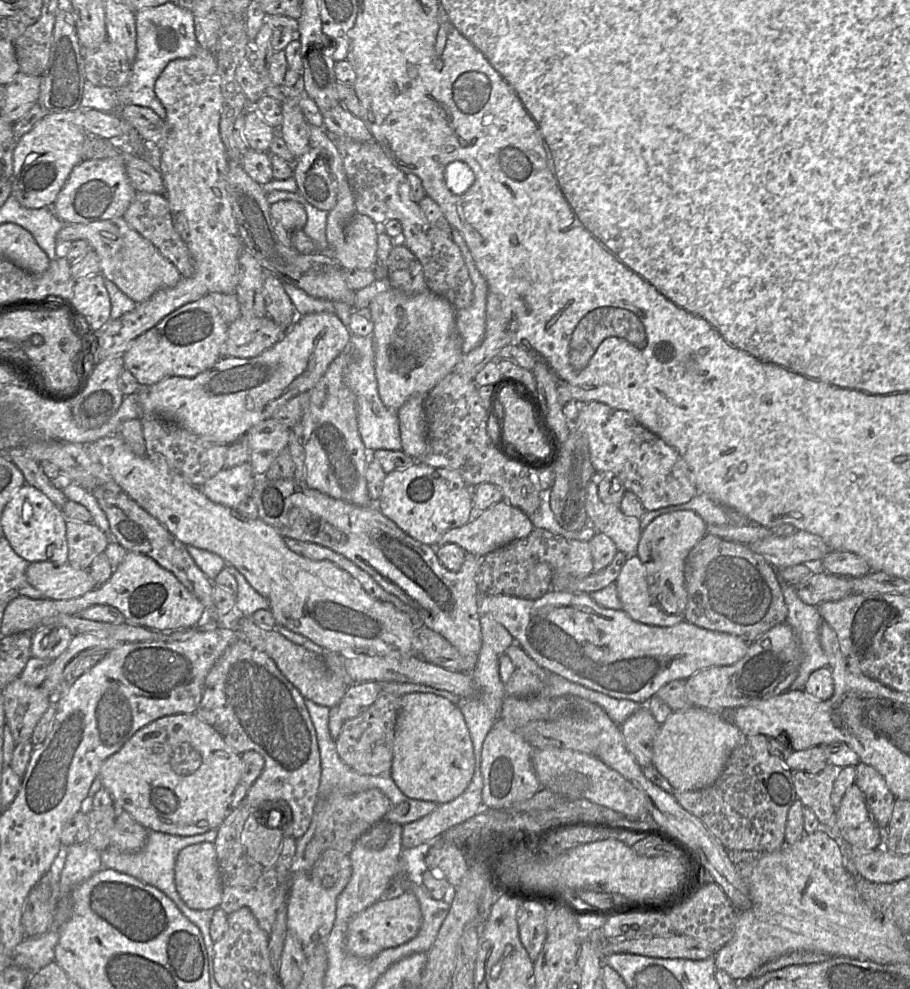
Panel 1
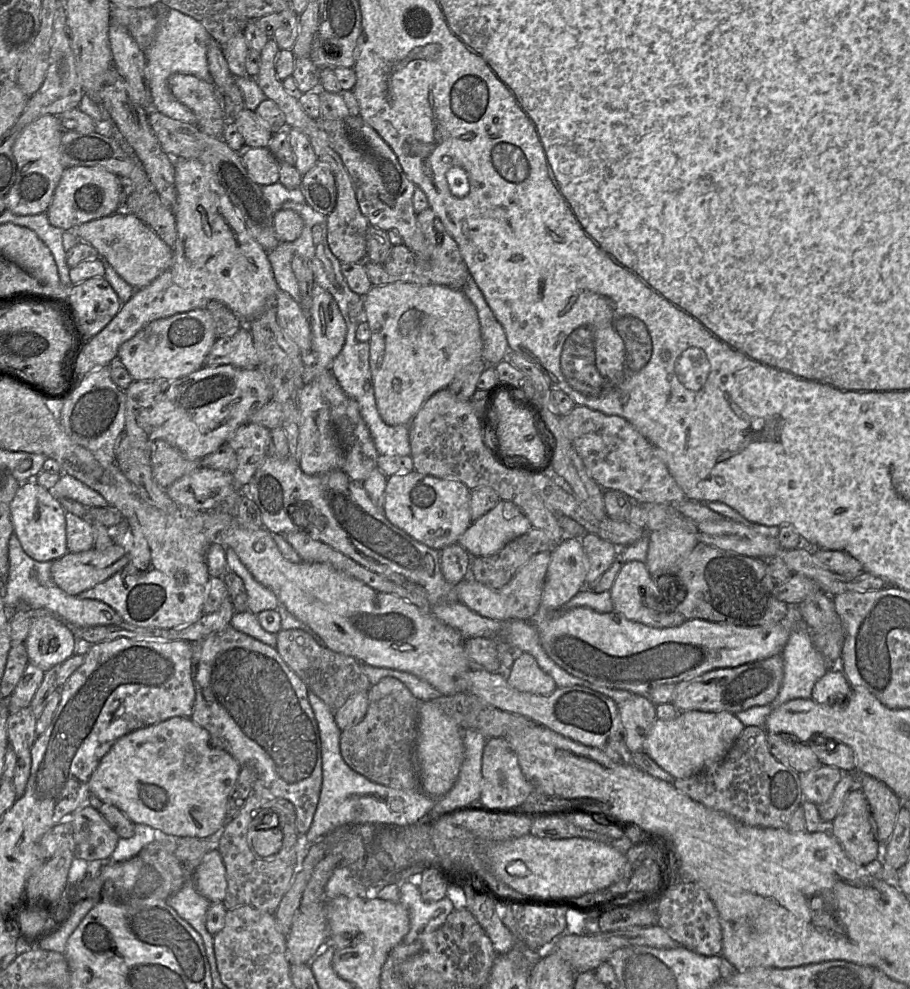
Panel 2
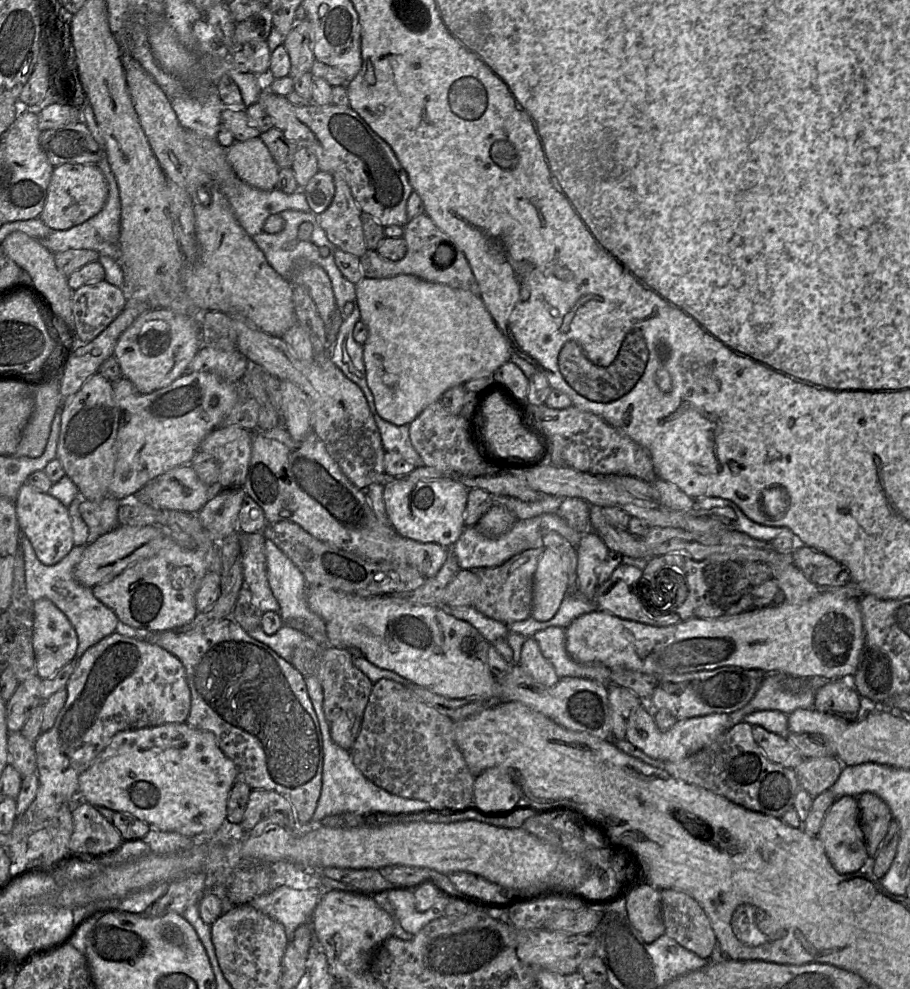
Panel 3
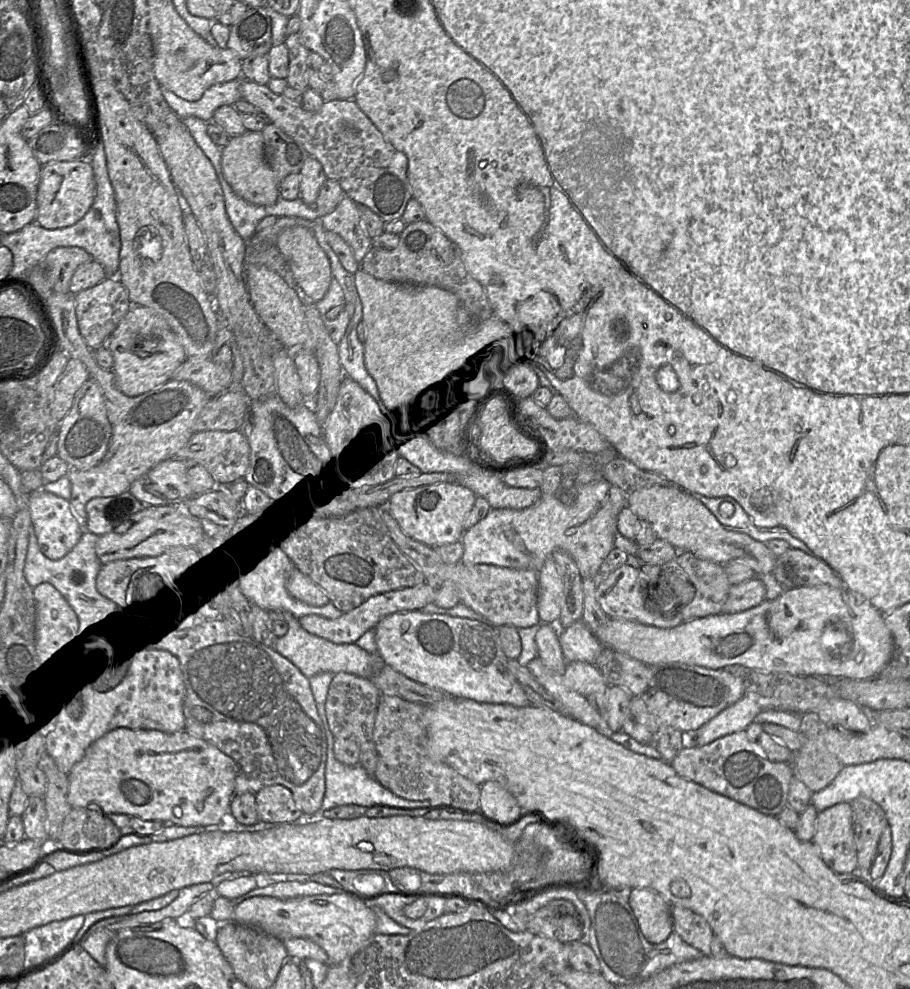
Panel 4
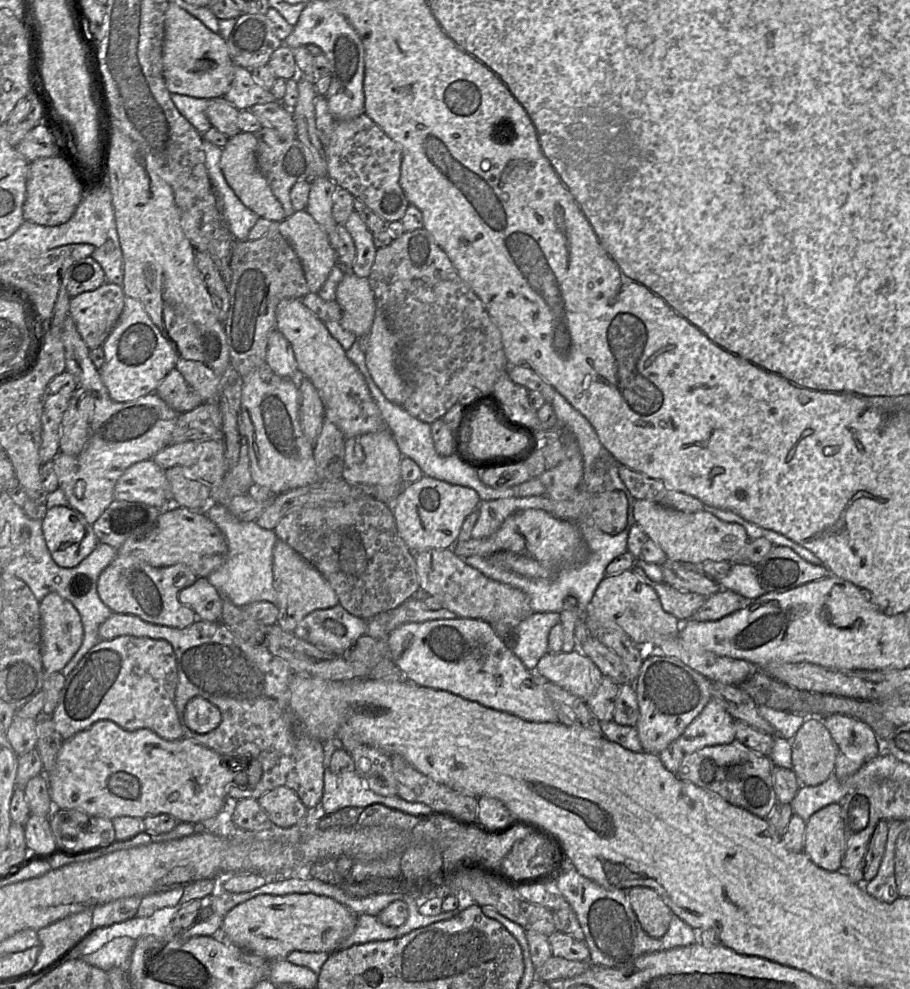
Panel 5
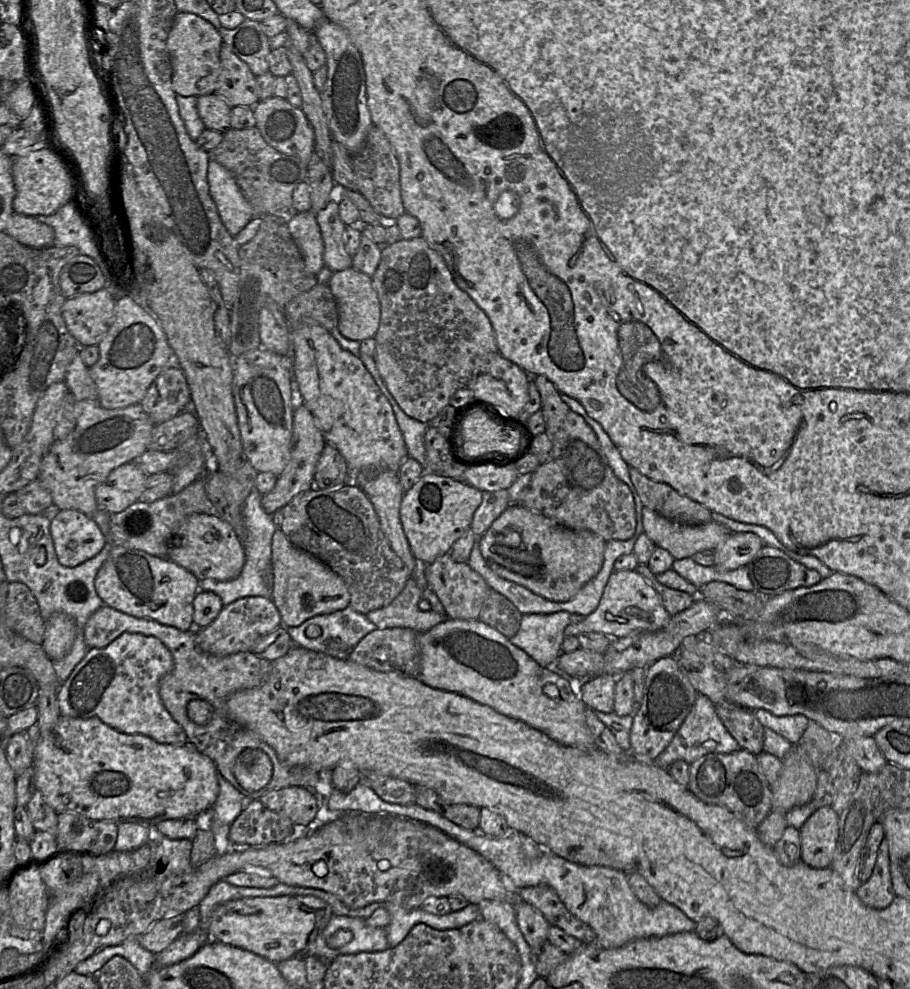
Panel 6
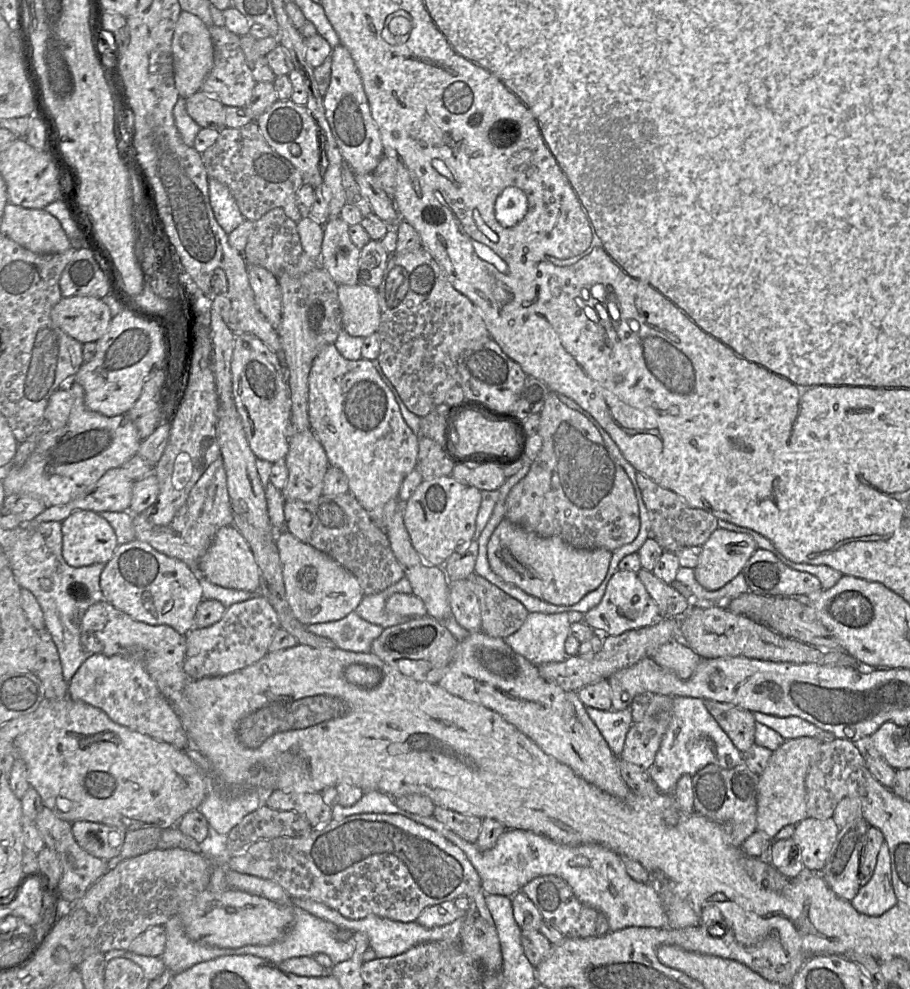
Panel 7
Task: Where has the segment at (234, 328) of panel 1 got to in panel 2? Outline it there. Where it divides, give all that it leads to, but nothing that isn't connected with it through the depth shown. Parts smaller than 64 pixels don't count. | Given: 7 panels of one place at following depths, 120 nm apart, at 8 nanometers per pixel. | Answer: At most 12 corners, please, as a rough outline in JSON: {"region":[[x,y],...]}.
{"region":[[243,324],[217,338],[204,366],[256,368],[253,337]]}

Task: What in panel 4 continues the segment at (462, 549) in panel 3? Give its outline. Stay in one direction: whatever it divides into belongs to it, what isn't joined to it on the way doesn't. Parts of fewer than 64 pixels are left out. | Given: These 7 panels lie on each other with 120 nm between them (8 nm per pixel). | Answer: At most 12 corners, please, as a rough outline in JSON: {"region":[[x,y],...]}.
{"region":[[601,479],[559,499],[491,509],[463,532],[460,563],[538,572],[561,549],[598,580],[630,494]]}

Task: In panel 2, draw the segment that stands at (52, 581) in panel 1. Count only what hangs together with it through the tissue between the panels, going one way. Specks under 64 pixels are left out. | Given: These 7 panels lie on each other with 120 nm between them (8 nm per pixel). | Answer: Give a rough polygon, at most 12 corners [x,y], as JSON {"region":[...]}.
{"region":[[128,546],[67,553],[51,577],[78,596],[121,571]]}

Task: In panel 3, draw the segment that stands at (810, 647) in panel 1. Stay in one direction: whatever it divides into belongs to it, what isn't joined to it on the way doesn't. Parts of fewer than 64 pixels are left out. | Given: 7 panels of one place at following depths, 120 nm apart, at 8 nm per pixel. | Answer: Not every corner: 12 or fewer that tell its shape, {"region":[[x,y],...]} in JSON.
{"region":[[767,673],[750,702],[729,714],[730,727],[757,711],[788,715],[814,706],[815,692],[788,693]]}

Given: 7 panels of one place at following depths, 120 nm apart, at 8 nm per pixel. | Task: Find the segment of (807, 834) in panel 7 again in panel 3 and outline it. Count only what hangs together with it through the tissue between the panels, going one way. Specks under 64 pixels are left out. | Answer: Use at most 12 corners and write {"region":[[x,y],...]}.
{"region":[[842,796],[817,835],[840,874],[865,870],[857,797]]}

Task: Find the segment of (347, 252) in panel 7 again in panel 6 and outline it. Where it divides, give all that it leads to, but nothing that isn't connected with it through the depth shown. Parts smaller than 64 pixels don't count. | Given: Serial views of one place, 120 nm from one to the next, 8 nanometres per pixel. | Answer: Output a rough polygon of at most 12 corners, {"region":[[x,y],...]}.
{"region":[[338,198],[316,214],[323,260],[333,272],[352,267]]}

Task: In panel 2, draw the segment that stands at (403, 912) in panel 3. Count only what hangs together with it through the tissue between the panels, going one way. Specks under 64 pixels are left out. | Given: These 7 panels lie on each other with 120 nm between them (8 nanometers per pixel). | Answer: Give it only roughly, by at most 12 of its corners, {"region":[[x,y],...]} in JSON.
{"region":[[416,884],[398,887],[410,929],[402,944],[422,941],[456,910],[447,895],[422,899]]}

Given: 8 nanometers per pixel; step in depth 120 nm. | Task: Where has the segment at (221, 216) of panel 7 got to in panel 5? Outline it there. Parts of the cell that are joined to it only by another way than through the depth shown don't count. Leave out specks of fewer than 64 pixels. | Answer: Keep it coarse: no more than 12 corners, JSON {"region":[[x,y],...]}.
{"region":[[206,140],[205,166],[227,227],[247,240],[260,217],[228,185],[223,148]]}

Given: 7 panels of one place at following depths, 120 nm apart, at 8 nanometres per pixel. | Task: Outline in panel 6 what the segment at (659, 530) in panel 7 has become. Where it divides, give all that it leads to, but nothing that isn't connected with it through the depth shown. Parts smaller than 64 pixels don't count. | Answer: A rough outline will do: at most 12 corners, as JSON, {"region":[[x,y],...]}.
{"region":[[633,467],[645,507],[686,525],[712,521],[712,511]]}

